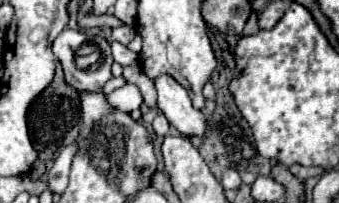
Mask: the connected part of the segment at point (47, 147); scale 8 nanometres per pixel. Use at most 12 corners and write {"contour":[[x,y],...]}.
{"contour":[[55,79],[27,119],[39,159],[53,159],[81,113],[79,93]]}

